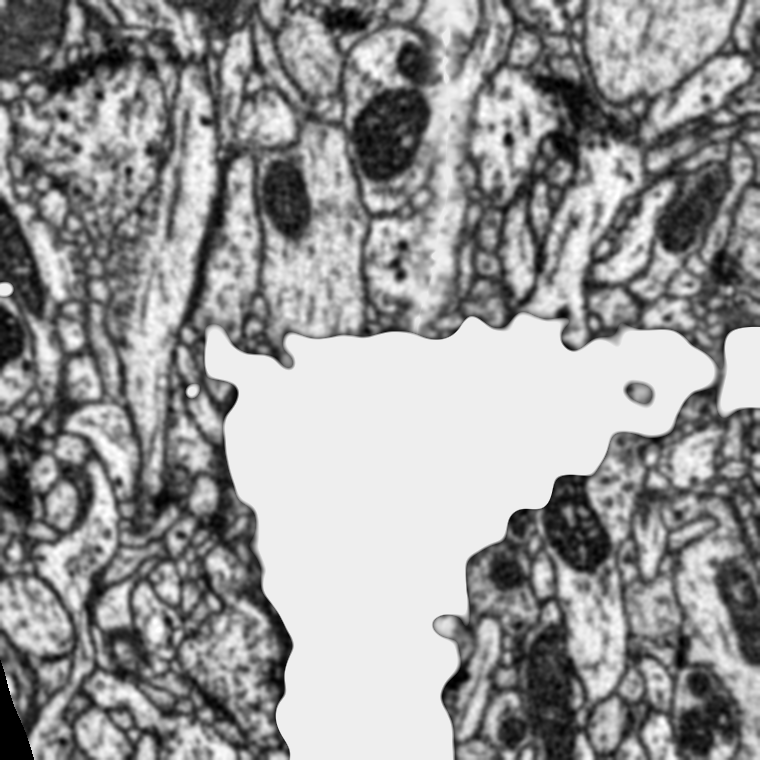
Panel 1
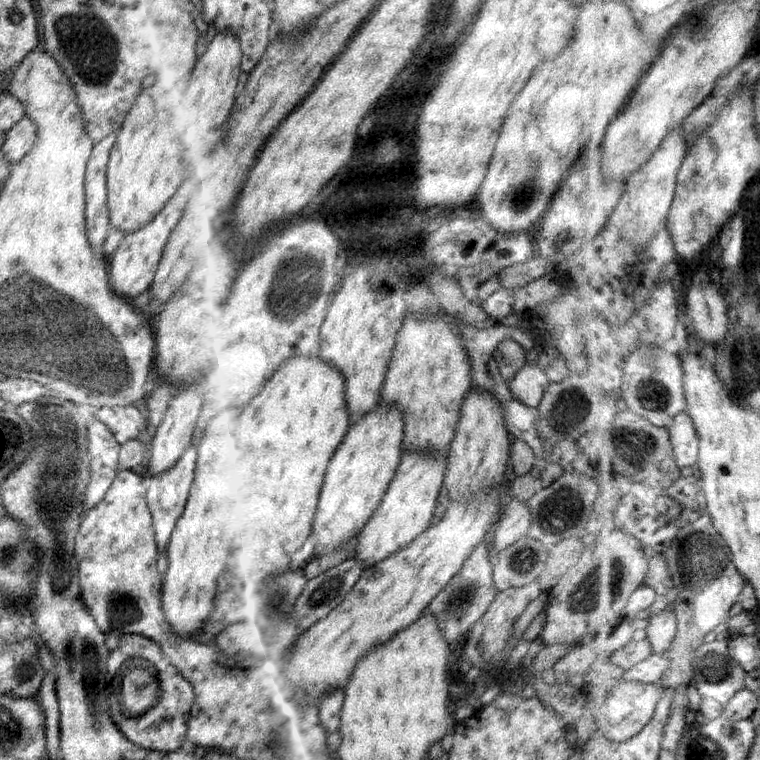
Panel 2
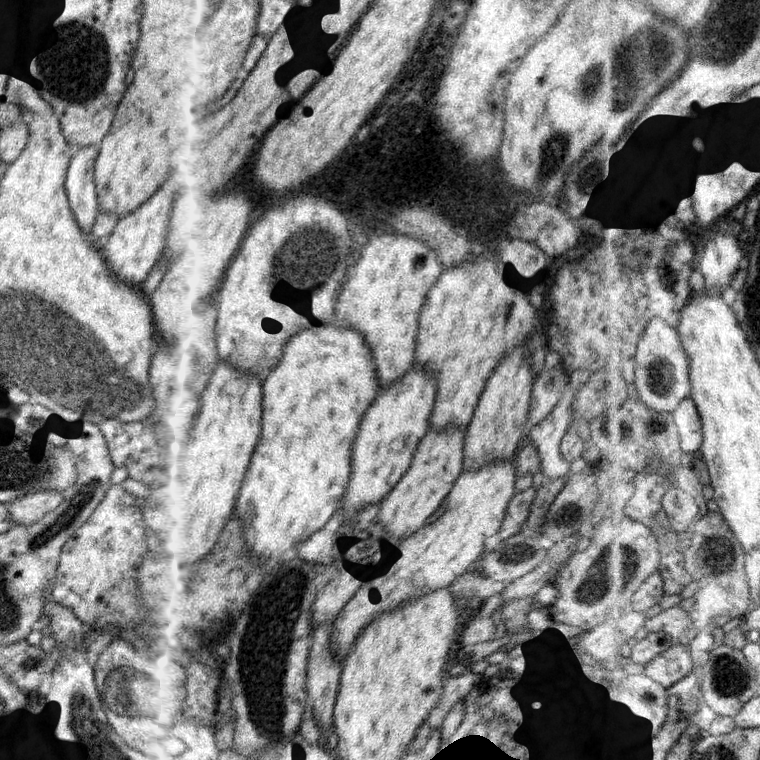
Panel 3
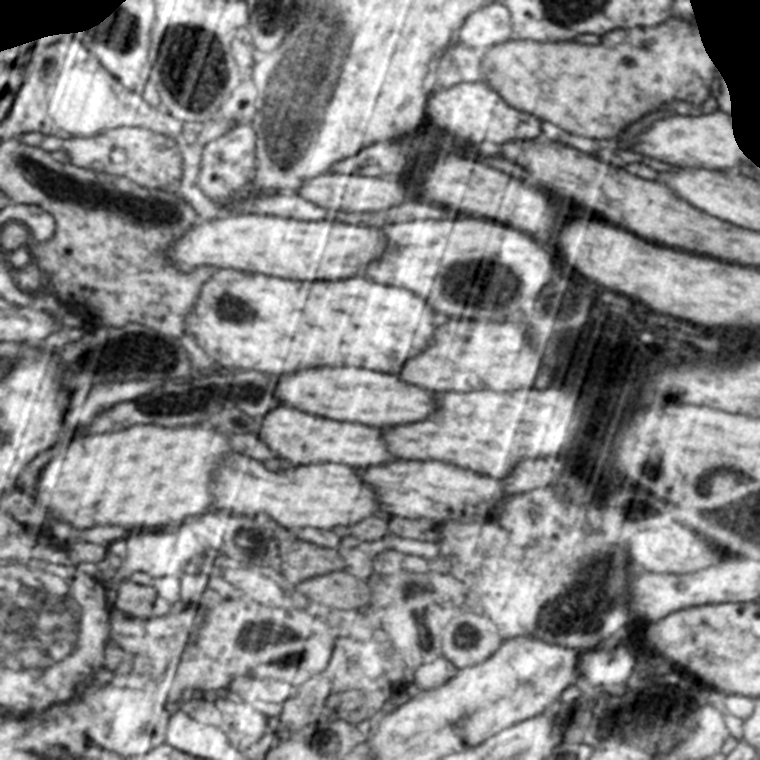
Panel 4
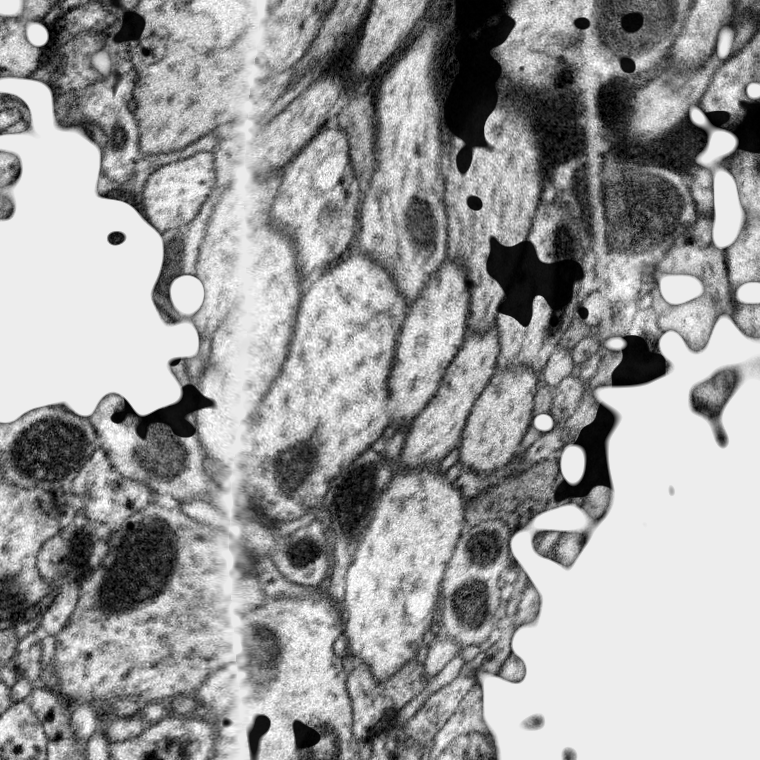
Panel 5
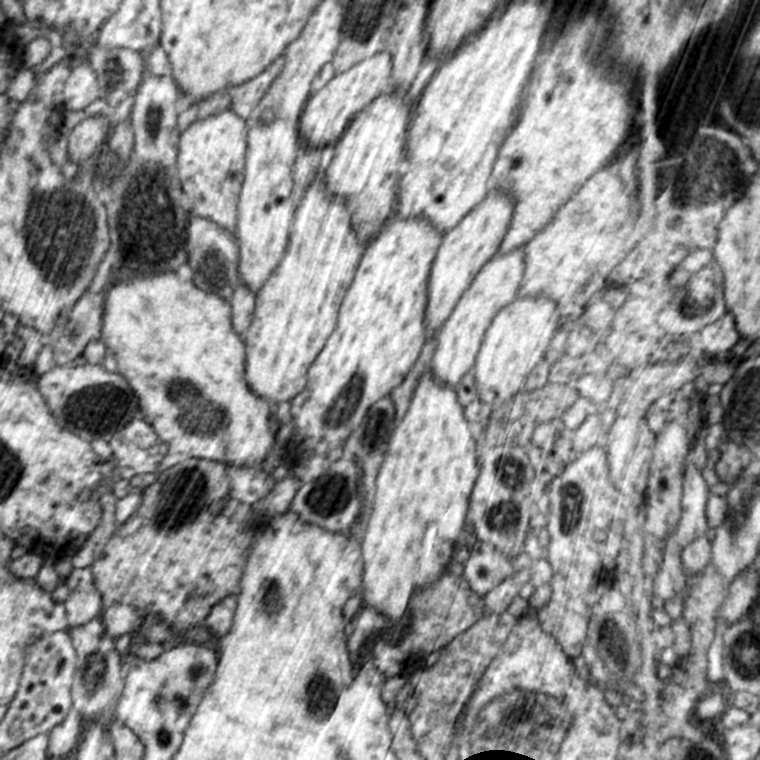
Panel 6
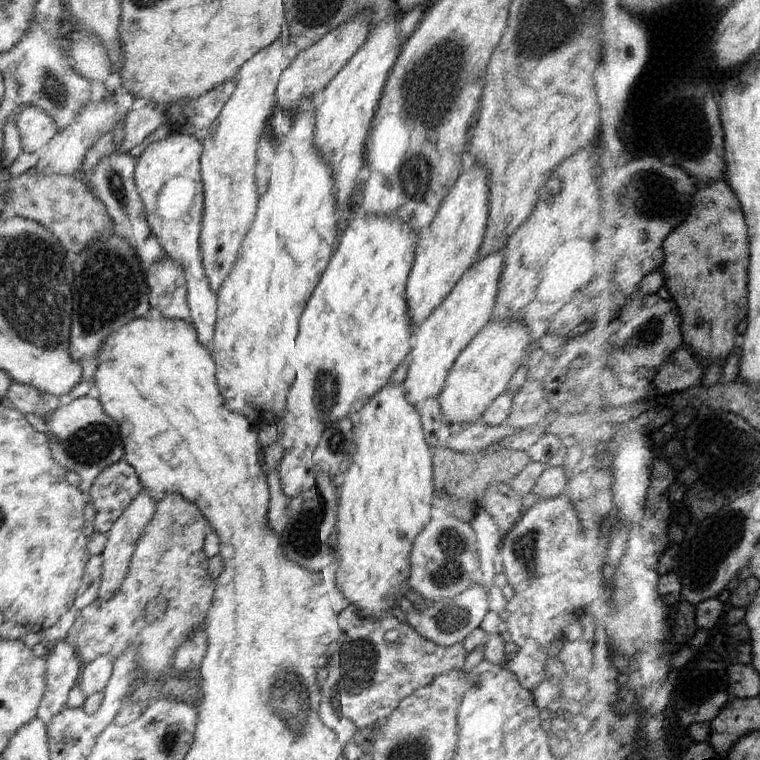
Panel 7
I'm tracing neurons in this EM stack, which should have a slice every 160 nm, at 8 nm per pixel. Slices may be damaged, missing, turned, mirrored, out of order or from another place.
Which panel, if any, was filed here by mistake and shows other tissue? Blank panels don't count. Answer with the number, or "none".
1

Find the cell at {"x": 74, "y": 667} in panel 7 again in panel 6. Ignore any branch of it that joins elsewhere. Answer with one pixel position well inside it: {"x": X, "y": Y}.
{"x": 84, "y": 604}

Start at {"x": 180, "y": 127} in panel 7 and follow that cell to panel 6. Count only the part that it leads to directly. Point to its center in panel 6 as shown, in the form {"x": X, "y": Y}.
{"x": 243, "y": 99}

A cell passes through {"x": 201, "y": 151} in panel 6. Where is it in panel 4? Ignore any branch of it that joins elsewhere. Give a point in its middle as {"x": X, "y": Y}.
{"x": 469, "y": 110}

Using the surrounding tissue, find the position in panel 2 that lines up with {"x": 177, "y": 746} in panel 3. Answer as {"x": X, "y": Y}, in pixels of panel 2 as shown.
{"x": 194, "y": 755}

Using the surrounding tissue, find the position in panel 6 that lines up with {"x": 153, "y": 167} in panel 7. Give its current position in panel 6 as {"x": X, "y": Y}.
{"x": 198, "y": 135}

